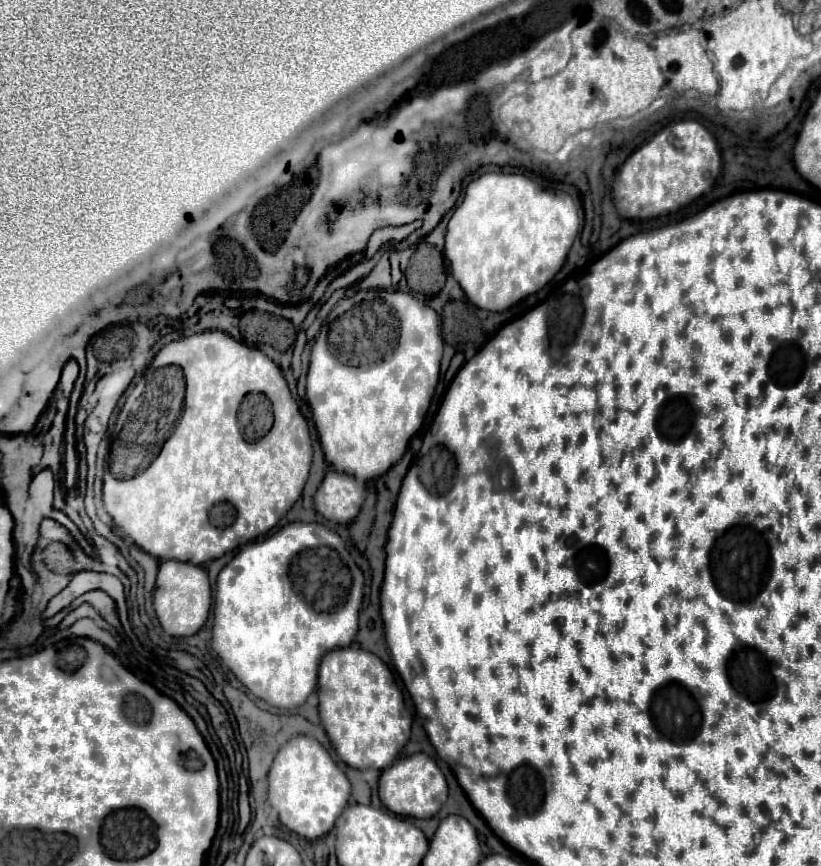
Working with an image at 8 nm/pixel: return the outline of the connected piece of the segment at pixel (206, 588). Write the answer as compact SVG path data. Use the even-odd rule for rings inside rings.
M177 560L161 562L157 588L153 594L153 606L163 630L169 636L181 638L181 636L197 634L201 626L207 622L209 608L211 608L211 586L205 568L189 562L177 562Z

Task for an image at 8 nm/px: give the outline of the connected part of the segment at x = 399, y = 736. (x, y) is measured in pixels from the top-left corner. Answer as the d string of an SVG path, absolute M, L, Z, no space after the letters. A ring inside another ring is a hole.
M361 648L331 650L321 658L317 696L325 732L347 766L383 770L393 764L409 734L405 728L407 720L403 718L403 696L381 658Z

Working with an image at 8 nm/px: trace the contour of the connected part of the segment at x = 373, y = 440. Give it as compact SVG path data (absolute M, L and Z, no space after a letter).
M369 290L369 292L357 292L351 298L343 298L331 310L331 314L327 316L327 320L325 320L317 340L315 340L315 346L313 346L311 358L309 358L309 372L307 372L307 400L309 400L311 410L313 410L313 418L315 418L319 440L321 440L321 446L323 446L323 452L325 452L325 460L337 472L353 474L357 480L377 478L377 476L385 474L391 466L395 466L401 460L411 436L421 428L423 416L429 410L431 398L433 398L433 392L435 392L435 386L437 386L437 380L439 380L441 356L443 356L443 340L441 340L441 334L439 334L437 312L431 306L419 302L415 296L411 296L407 292L399 292L399 290L397 292Z

